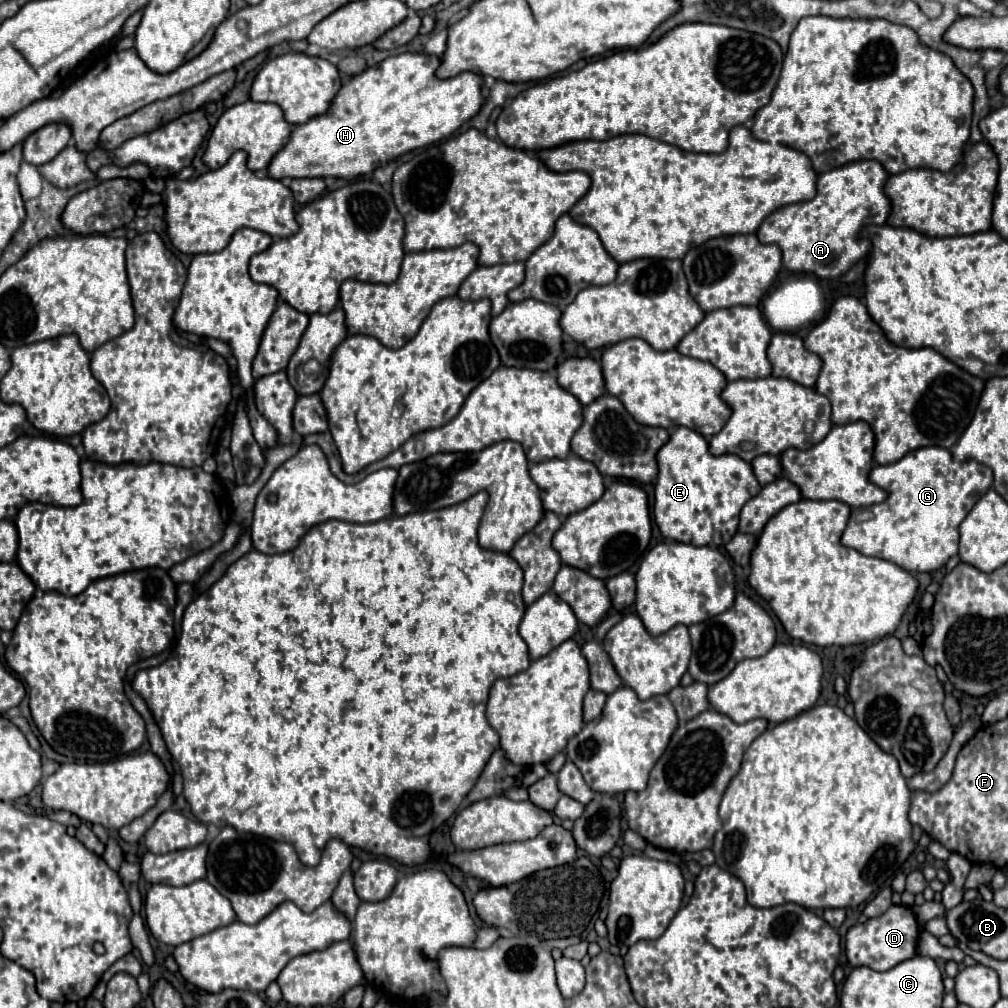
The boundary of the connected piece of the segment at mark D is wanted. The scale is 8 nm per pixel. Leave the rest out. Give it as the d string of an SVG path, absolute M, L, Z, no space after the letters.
M892 905L884 915L872 917L866 923L858 923L848 929L844 951L848 957L848 963L852 967L866 965L876 971L888 971L896 967L898 963L916 957L916 945L920 937L920 925L916 921L916 915L912 907L906 905Z

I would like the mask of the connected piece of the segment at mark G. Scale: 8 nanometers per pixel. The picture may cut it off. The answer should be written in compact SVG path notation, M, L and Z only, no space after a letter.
M920 447L910 451L900 461L890 465L876 465L868 479L888 493L886 501L880 505L870 505L864 509L854 509L846 531L840 539L844 547L852 547L870 557L882 557L886 561L896 563L898 567L914 573L914 571L936 571L946 561L958 553L958 527L976 501L992 487L992 469L984 467L978 461L956 463L948 449L944 447Z

